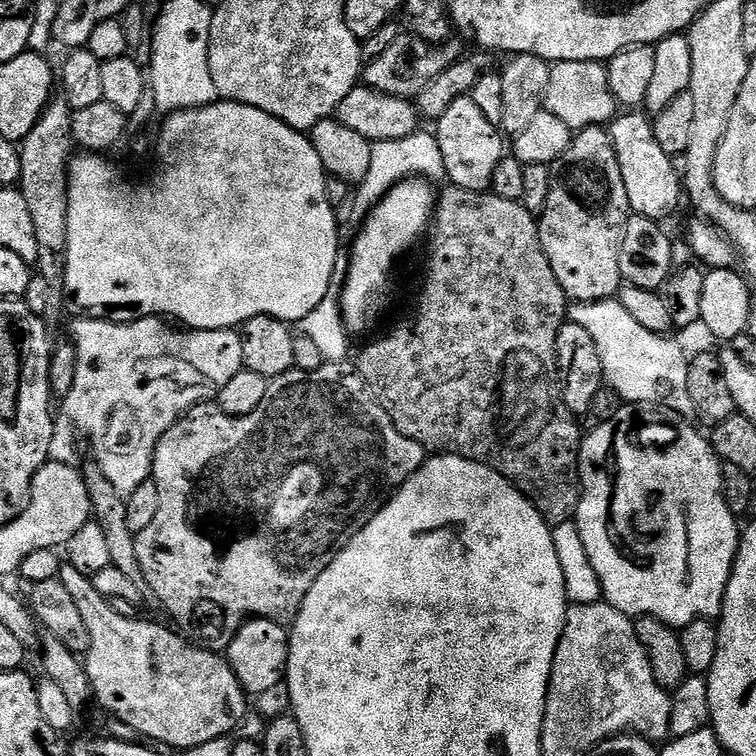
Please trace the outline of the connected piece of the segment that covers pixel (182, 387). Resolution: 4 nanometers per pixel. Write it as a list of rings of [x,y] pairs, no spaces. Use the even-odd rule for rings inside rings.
[[[155,316],[132,320],[129,324],[115,324],[112,320],[90,320],[87,318],[76,318],[73,321],[70,339],[73,346],[76,347],[74,386],[70,390],[70,394],[63,397],[62,404],[65,404],[66,416],[73,426],[88,438],[95,458],[93,458],[95,466],[101,470],[108,482],[114,486],[114,490],[121,497],[127,498],[136,487],[150,480],[152,475],[152,456],[156,452],[156,447],[162,438],[162,434],[166,434],[166,430],[170,430],[170,426],[174,426],[174,422],[179,420],[185,412],[190,411],[195,404],[202,404],[215,398],[222,390],[222,386],[226,386],[226,382],[230,382],[230,378],[234,378],[234,374],[242,371],[244,368],[244,363],[242,362],[242,338],[239,331],[230,328],[181,330],[179,327],[173,326],[171,323]]]

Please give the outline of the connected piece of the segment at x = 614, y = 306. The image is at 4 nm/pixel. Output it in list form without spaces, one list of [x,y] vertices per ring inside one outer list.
[[[619,299],[599,300],[593,304],[573,303],[570,308],[571,323],[582,326],[582,330],[594,338],[594,346],[598,346],[598,358],[602,358],[602,370],[607,387],[614,391],[621,401],[629,404],[657,404],[669,408],[679,414],[684,420],[691,421],[695,417],[694,402],[690,402],[688,389],[689,357],[671,339],[668,334],[651,332],[646,326],[633,318],[620,304]]]

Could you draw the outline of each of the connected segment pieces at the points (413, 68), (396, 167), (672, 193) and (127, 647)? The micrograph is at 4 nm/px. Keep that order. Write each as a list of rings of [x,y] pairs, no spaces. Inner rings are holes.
[[[401,34],[386,46],[378,58],[367,61],[362,68],[362,80],[367,87],[378,90],[382,94],[397,96],[403,100],[412,100],[430,82],[430,78],[438,78],[442,70],[446,70],[451,64],[461,59],[460,44],[456,38],[439,44],[427,44],[417,36],[411,34]]]
[[[417,130],[414,135],[406,139],[381,140],[371,143],[369,172],[357,185],[348,208],[350,220],[354,226],[364,223],[373,207],[394,185],[400,184],[401,181],[420,177],[437,182],[436,180],[442,180],[445,177],[444,160],[442,160],[442,152],[438,147],[436,137],[433,133],[424,131]]]
[[[626,112],[626,115],[623,113],[611,121],[608,129],[632,212],[647,220],[664,222],[675,212],[680,200],[682,202],[682,178],[675,170],[673,157],[668,156],[654,140],[651,119],[642,112]]]
[[[67,562],[61,563],[58,578],[62,586],[66,586],[70,602],[78,606],[78,614],[82,614],[82,623],[86,625],[88,651],[84,668],[88,671],[90,686],[101,709],[113,712],[126,727],[133,728],[137,737],[158,738],[174,750],[212,744],[230,735],[243,722],[250,700],[223,655],[189,642],[171,627],[163,628],[152,620],[140,620],[136,616],[122,618],[122,614],[114,614],[110,601],[94,590],[91,579],[78,574],[78,570]]]

